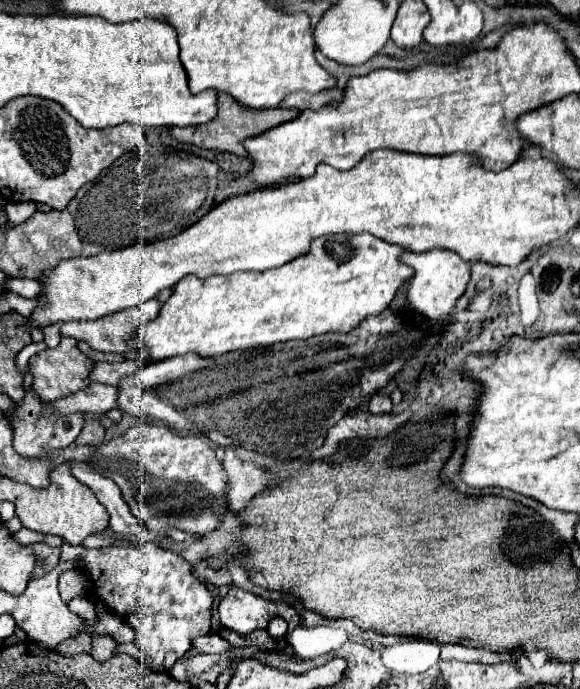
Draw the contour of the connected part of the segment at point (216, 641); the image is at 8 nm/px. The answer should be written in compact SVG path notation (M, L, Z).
M206 634L204 638L194 640L192 648L198 652L206 652L206 654L220 654L220 652L228 650L230 644L226 640L222 640L218 634Z

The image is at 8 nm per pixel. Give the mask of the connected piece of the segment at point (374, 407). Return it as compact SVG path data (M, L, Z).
M372 396L370 398L370 402L368 402L368 410L372 412L372 414L386 414L386 412L390 412L390 408L392 408L392 402L390 402L390 398L388 396Z

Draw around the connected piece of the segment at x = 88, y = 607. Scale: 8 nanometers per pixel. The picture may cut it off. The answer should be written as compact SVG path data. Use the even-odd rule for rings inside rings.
M85 596L75 597L68 603L68 607L87 622L93 623L96 621L95 606L85 598Z

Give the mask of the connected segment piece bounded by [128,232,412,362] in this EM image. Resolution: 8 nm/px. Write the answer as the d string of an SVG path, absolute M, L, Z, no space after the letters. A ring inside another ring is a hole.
M364 232L358 236L318 238L308 254L266 272L236 272L234 276L212 276L210 280L184 276L178 284L174 284L172 296L164 302L160 314L148 322L140 334L128 340L128 352L146 352L152 362L190 352L200 358L214 358L236 350L308 340L328 332L348 334L366 318L382 314L390 306L396 290L412 276L410 268L398 262L400 254L404 254L402 248L394 248L392 244Z

